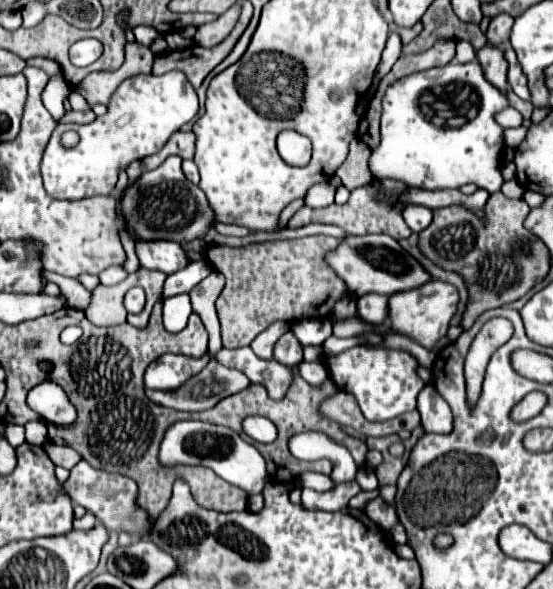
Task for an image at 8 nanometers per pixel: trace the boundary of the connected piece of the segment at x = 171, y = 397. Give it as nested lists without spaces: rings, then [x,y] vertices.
[[[206,365],[184,387],[176,391],[146,391],[156,405],[176,411],[204,411],[214,407],[220,399],[230,397],[250,385],[250,379],[238,369],[224,365]]]

